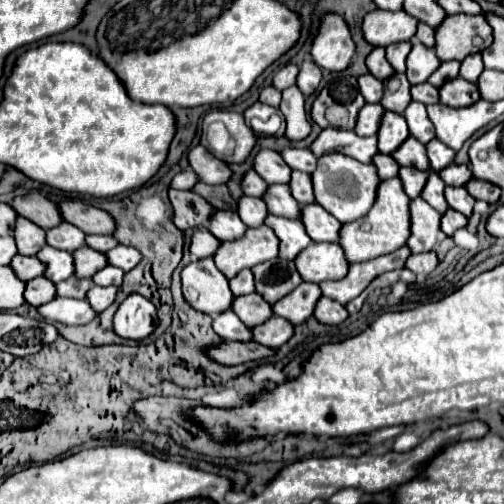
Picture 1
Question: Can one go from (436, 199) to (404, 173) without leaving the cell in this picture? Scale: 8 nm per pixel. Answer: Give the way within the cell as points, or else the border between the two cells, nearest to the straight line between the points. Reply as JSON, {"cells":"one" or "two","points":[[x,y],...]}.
{"cells":"two","points":[[420,197],[421,192],[425,187],[426,179],[428,178],[430,170]]}

